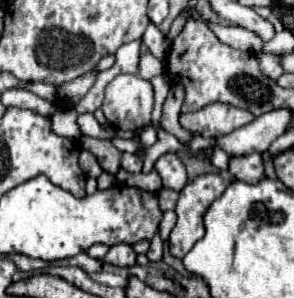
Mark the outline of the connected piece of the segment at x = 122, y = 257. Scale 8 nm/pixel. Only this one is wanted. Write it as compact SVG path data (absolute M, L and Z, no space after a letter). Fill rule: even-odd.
M116 244L116 246L110 246L104 260L114 264L114 266L134 266L136 264L136 252L128 244Z

